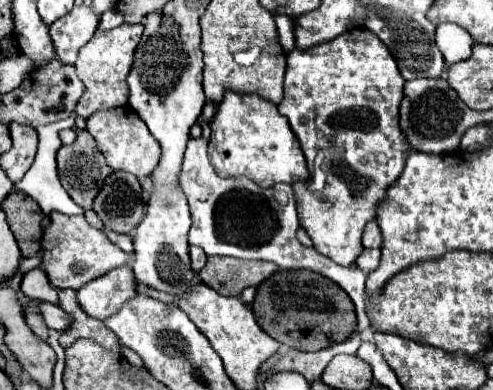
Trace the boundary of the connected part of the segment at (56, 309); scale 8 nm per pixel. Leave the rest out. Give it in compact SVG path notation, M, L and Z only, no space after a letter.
M40 302L40 312L44 316L44 322L48 328L54 328L58 332L68 330L72 324L72 316L66 314L60 306L56 304L48 304L48 302Z

